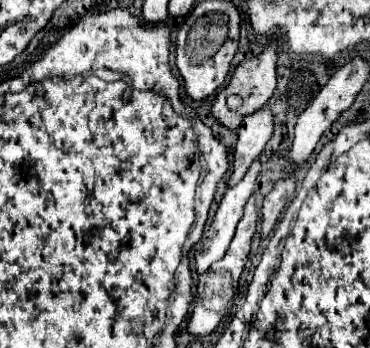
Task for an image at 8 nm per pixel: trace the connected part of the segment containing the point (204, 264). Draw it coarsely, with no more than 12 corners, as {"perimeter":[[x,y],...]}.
{"perimeter":[[260,160],[222,196],[208,238],[194,248],[204,274],[226,254],[254,192]]}

